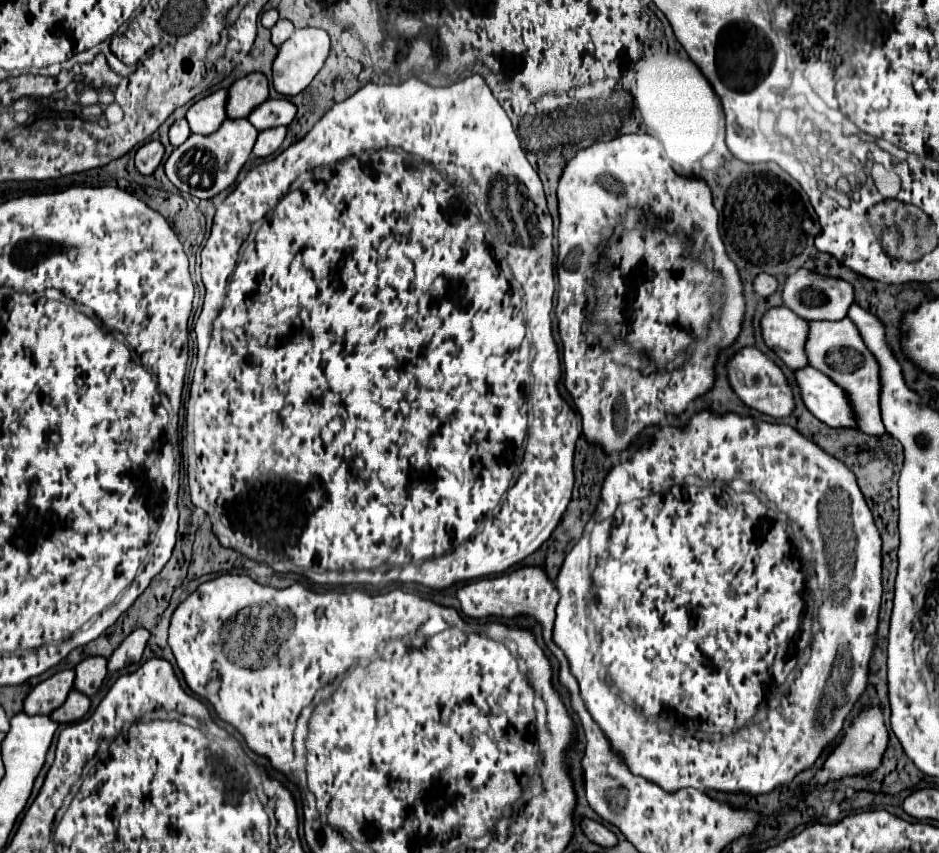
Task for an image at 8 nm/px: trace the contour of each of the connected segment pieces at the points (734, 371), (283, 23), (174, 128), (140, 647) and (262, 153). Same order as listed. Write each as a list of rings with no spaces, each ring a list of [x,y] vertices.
[[[744,346],[742,350],[738,350],[730,358],[730,362],[726,364],[726,370],[728,370],[728,382],[730,382],[732,390],[738,394],[738,398],[746,406],[750,406],[750,408],[754,408],[754,410],[758,410],[762,414],[770,414],[774,418],[784,418],[794,408],[794,394],[792,394],[792,390],[790,390],[790,386],[786,382],[786,376],[758,348]]]
[[[278,20],[272,28],[272,44],[280,46],[282,42],[286,42],[286,38],[290,38],[292,32],[294,32],[294,26],[290,20]]]
[[[184,118],[176,120],[176,122],[170,126],[170,144],[172,144],[172,146],[180,146],[188,136],[190,136],[190,128],[188,128],[188,122],[186,122]]]
[[[136,628],[108,658],[108,672],[116,672],[116,670],[122,670],[130,664],[138,664],[148,638],[150,638],[148,630]]]
[[[276,126],[276,128],[270,128],[270,130],[258,132],[258,140],[254,144],[252,154],[258,156],[258,158],[270,156],[272,152],[276,152],[280,148],[284,136],[286,136],[286,126]]]

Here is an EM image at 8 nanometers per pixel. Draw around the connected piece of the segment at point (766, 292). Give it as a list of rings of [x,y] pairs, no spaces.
[[[758,274],[758,278],[754,278],[752,286],[754,286],[754,292],[756,292],[758,296],[766,298],[766,296],[770,296],[772,292],[778,290],[778,280],[776,280],[774,276],[770,276],[770,274]]]

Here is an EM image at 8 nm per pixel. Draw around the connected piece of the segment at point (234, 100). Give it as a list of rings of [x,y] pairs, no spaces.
[[[252,72],[236,80],[228,88],[226,114],[228,118],[246,118],[250,110],[268,98],[268,80],[260,72]]]

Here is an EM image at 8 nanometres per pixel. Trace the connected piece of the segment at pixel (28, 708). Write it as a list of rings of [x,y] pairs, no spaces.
[[[62,670],[48,680],[40,682],[24,700],[24,712],[34,714],[50,714],[58,706],[64,704],[74,682],[74,670]]]

